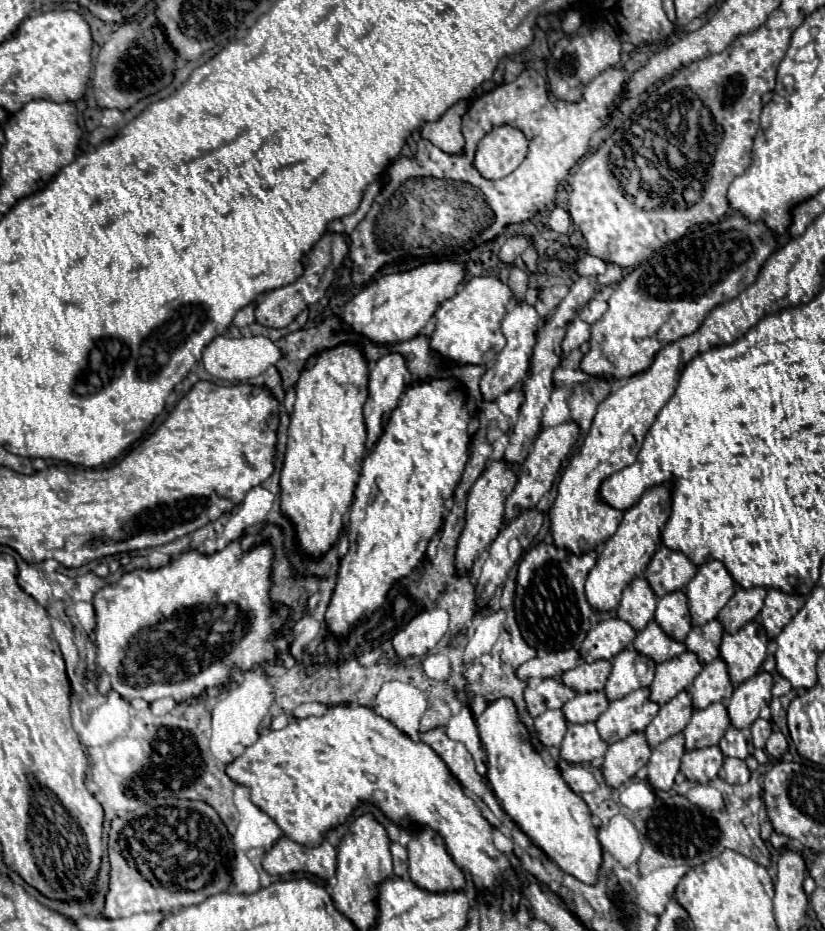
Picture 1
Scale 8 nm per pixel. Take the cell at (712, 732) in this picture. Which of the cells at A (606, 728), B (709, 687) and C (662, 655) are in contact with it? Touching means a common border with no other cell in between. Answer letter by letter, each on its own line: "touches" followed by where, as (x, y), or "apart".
A: apart
B: touches (709, 705)
C: apart

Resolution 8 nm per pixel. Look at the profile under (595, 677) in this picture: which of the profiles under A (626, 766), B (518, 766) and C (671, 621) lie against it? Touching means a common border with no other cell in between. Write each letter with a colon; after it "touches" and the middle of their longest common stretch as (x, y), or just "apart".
A: apart
B: apart
C: apart

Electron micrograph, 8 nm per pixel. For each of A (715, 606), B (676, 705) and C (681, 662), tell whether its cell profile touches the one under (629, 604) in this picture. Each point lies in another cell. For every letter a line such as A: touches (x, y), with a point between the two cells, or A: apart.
A: apart
B: apart
C: apart

